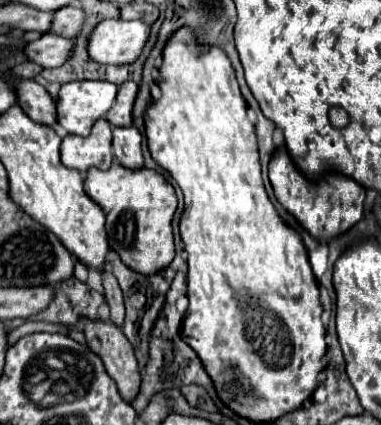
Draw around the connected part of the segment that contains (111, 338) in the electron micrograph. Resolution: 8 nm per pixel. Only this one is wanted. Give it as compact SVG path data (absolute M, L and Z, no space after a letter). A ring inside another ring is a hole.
M82 317L80 323L88 347L102 357L106 371L116 381L122 397L132 401L140 389L140 367L130 341L112 321L90 321L88 317Z

